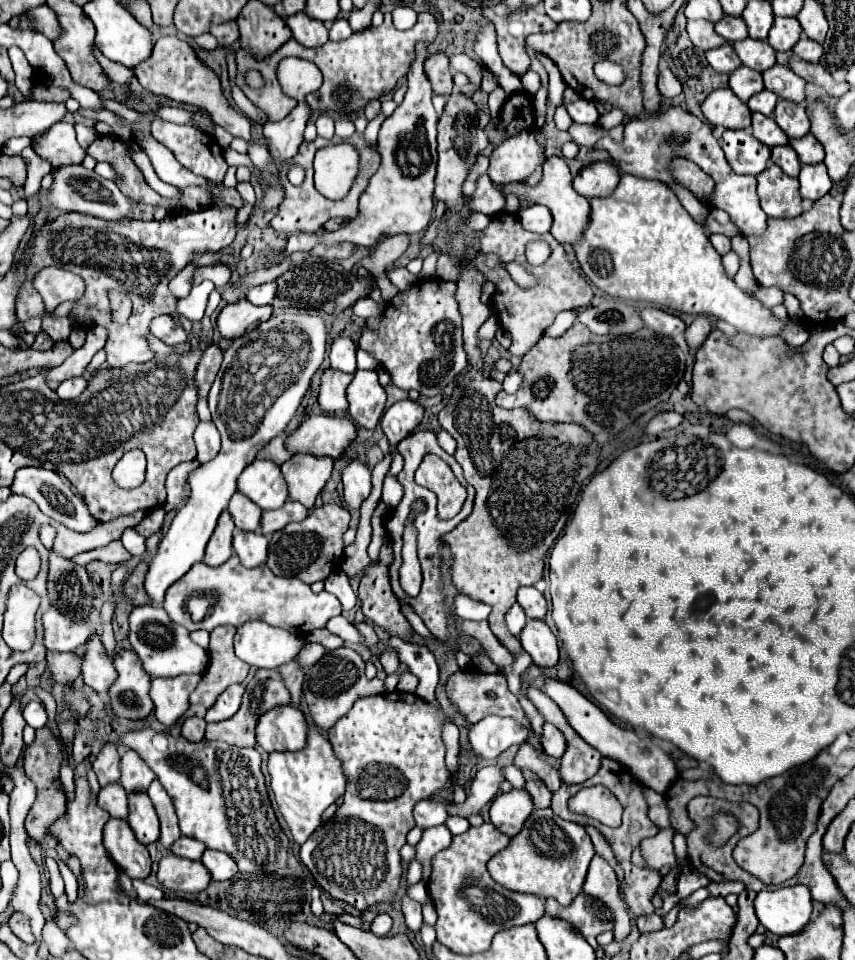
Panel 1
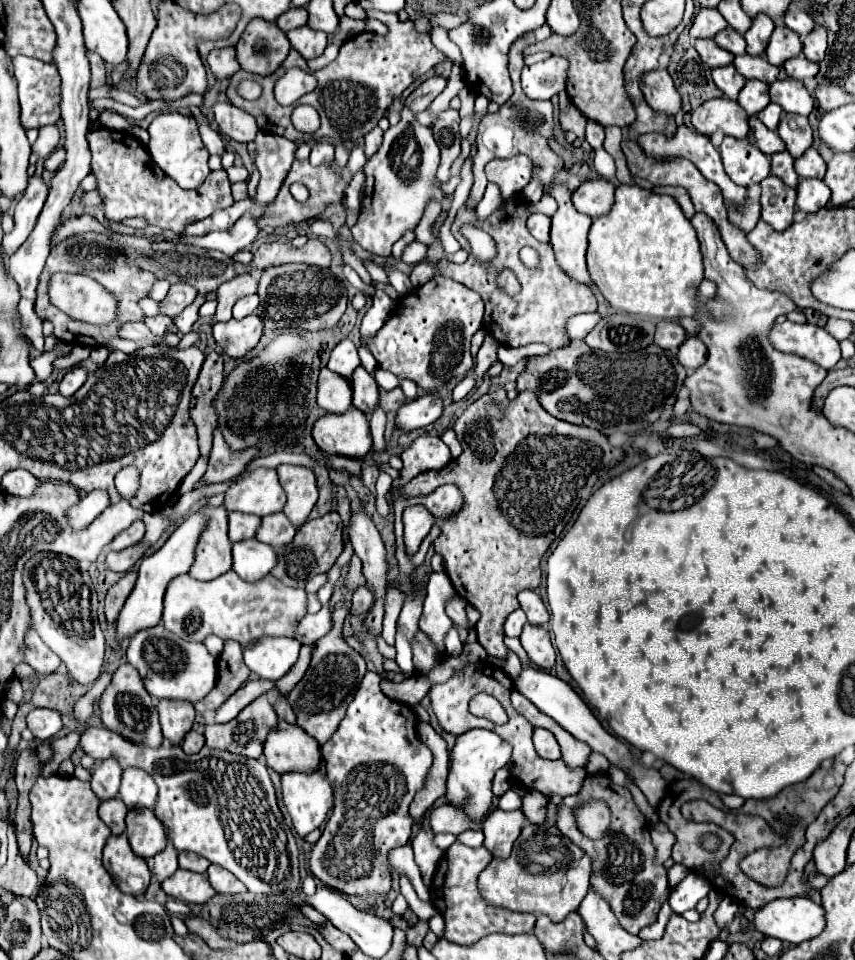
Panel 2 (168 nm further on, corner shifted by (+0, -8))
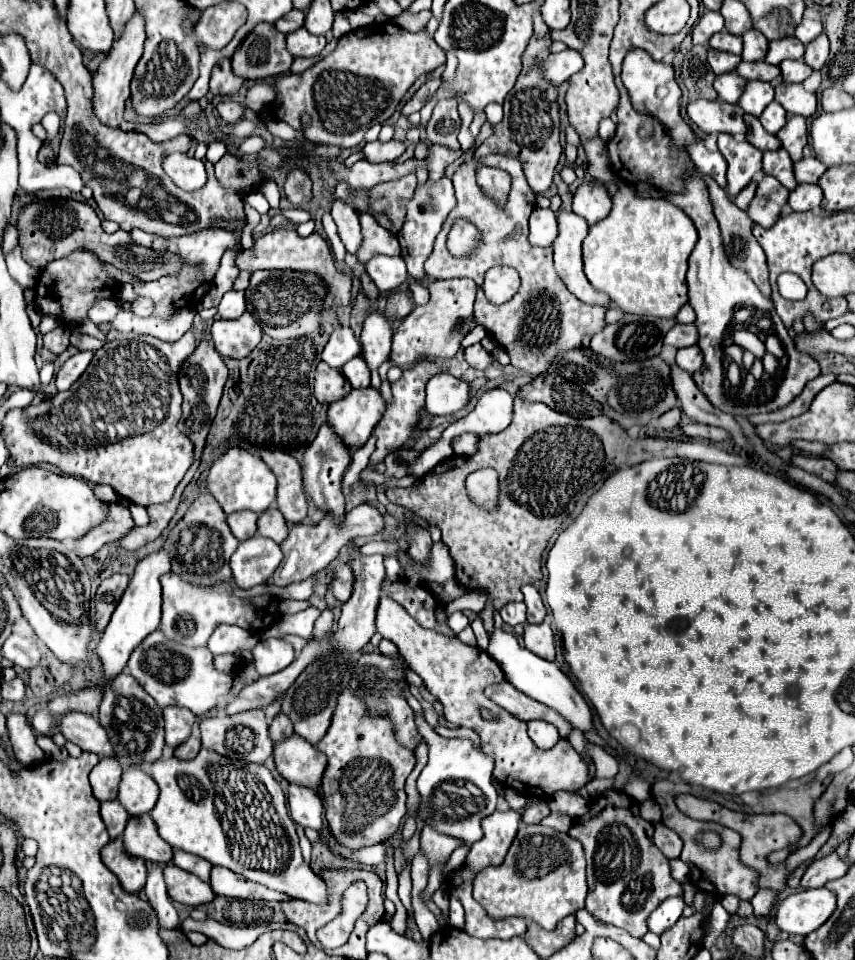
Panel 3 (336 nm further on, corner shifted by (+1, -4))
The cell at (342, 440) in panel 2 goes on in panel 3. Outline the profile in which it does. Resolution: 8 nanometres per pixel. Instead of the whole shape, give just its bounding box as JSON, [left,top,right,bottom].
[328,389,384,447]

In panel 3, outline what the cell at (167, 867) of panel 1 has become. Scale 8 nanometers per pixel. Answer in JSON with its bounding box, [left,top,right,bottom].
[164,863,214,907]

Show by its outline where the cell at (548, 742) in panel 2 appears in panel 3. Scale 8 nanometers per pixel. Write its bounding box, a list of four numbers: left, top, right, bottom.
[528,721,558,749]

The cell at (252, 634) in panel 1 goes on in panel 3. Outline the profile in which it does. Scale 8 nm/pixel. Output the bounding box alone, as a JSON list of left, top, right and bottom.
[252,639,294,675]

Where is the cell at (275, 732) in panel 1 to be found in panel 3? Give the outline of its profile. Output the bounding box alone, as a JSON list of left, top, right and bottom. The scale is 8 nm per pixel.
[274,733,326,789]

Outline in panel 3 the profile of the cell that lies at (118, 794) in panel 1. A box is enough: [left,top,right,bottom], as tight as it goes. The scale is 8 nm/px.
[100,799,130,839]

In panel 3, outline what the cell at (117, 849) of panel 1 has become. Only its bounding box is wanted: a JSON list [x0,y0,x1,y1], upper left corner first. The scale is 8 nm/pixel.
[102,837,146,893]

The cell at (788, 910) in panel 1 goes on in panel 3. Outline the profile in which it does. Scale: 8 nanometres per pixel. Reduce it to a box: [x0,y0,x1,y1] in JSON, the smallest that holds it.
[776,889,836,935]

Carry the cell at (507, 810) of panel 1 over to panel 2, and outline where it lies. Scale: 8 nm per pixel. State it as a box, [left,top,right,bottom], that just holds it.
[483,809,525,859]

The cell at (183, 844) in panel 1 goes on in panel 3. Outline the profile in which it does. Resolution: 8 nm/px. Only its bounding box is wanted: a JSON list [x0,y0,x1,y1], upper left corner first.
[172,851,212,881]

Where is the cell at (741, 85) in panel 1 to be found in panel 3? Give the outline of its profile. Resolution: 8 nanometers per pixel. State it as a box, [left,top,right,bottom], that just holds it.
[738,81,774,117]

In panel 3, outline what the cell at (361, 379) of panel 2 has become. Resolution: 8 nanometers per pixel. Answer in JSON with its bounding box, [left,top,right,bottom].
[342,357,370,389]

